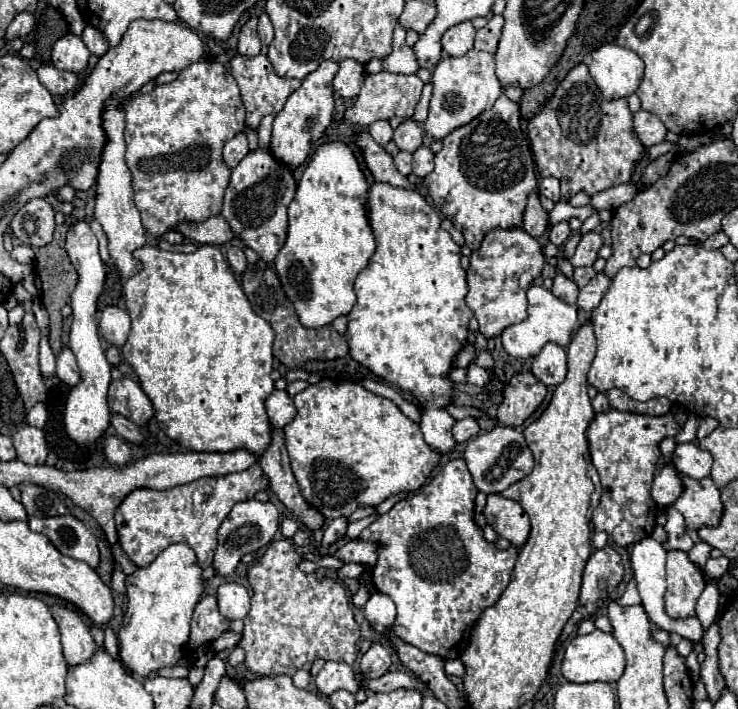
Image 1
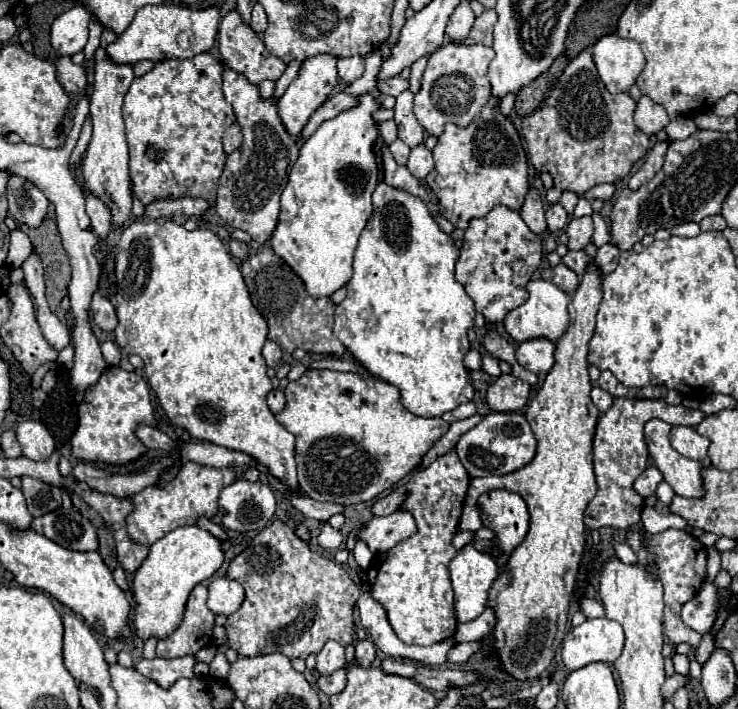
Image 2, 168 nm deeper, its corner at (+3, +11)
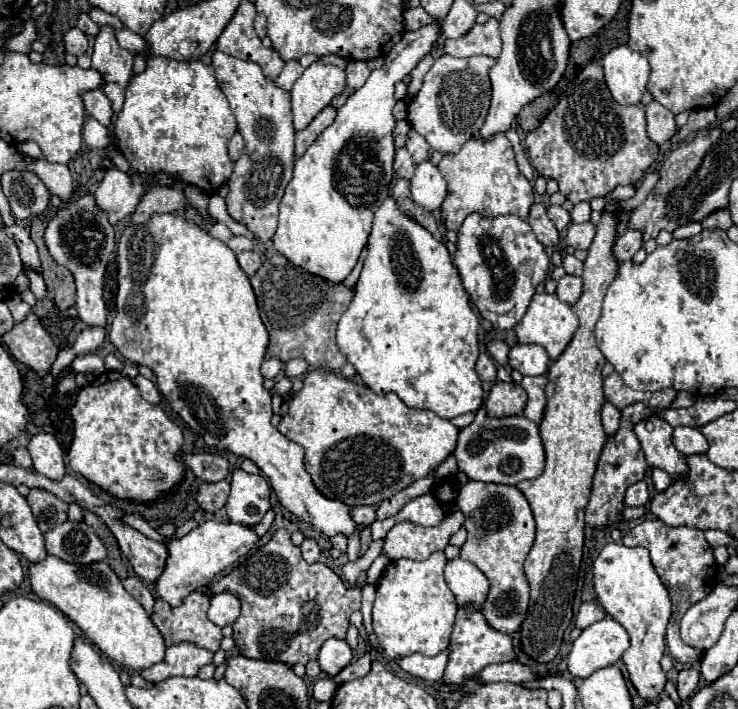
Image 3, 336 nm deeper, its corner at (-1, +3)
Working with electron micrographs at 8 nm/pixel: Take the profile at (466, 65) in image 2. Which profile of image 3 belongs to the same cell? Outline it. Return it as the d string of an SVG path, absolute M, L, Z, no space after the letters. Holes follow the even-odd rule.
M444 54L428 70L420 92L408 104L408 122L428 140L432 150L442 154L458 152L462 144L482 128L490 106L488 70L494 64L496 60L490 56L454 58Z

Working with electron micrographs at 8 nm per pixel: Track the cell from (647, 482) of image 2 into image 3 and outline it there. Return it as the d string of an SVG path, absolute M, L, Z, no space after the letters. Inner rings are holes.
M644 480L632 484L626 492L626 498L624 498L624 504L626 506L644 506L646 502L650 500L650 494L648 494L648 484Z

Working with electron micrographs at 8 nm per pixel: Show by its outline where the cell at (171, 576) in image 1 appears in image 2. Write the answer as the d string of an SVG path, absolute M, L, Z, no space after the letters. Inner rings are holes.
M180 526L154 542L144 564L136 570L132 590L134 590L134 628L138 638L164 638L170 636L182 616L188 594L198 582L208 580L224 562L222 540L200 526Z

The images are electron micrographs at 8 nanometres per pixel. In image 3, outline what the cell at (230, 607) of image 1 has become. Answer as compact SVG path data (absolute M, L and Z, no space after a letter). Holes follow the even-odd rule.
M222 592L222 594L212 596L210 610L208 610L210 622L214 622L216 626L222 628L222 626L234 624L238 616L240 616L240 600L234 594Z

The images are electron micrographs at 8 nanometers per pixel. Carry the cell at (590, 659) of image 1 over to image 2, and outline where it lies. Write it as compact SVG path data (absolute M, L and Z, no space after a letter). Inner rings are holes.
M594 618L572 628L562 642L562 660L568 670L592 662L612 664L624 648L622 626L610 618Z

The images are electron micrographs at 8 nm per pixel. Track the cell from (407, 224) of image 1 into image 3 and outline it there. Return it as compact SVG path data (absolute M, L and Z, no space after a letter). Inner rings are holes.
M388 196L374 212L374 226L366 248L368 256L356 282L354 298L338 322L338 348L356 368L364 384L376 394L396 392L410 408L432 410L446 420L476 412L484 396L482 380L474 370L480 322L444 242L436 240L422 224L404 214L396 200Z

